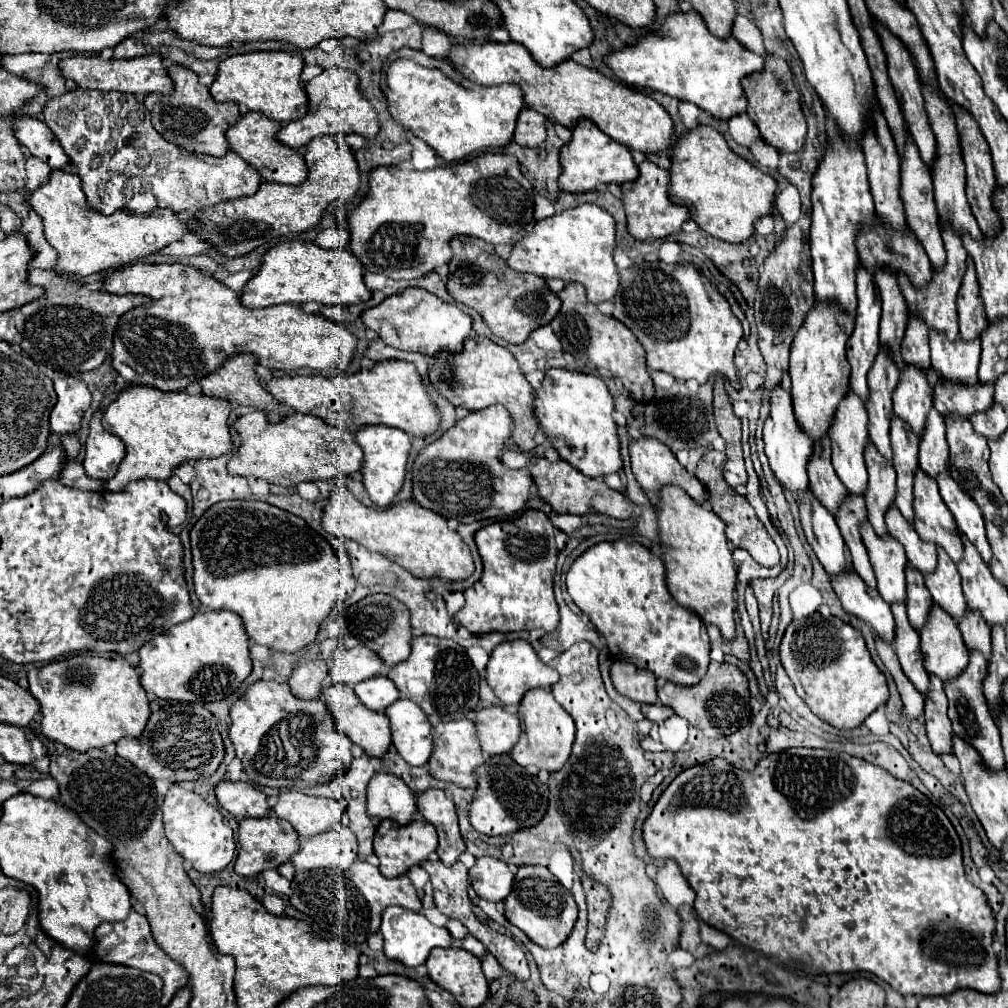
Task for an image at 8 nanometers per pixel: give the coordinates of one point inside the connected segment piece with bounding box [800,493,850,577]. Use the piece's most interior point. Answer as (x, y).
(823, 535)

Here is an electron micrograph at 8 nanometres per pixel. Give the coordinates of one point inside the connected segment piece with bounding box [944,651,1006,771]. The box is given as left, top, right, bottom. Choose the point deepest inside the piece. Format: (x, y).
(971, 720)

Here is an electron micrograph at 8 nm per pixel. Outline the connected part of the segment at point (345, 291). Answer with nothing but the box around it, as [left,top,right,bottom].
[240,241,372,307]

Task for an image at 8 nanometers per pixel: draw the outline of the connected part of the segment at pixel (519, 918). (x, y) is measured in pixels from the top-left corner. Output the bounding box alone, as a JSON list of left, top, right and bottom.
[504,867,576,949]

